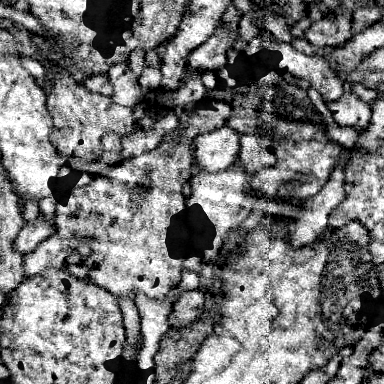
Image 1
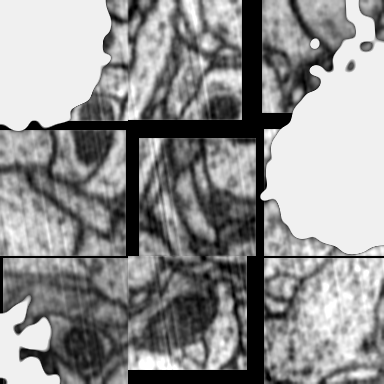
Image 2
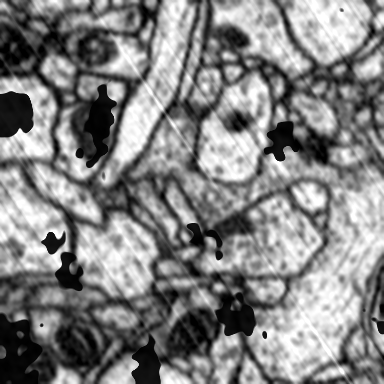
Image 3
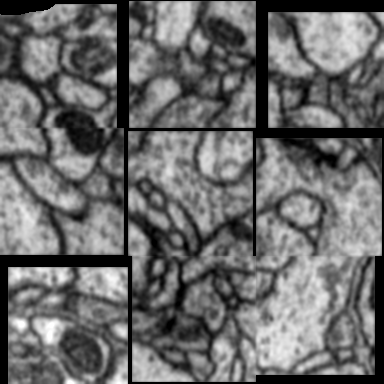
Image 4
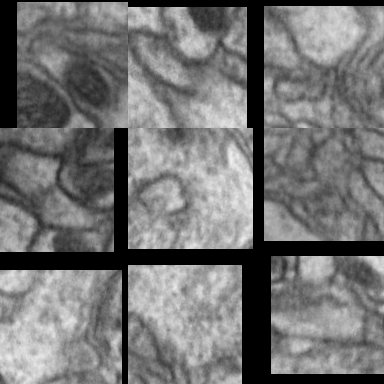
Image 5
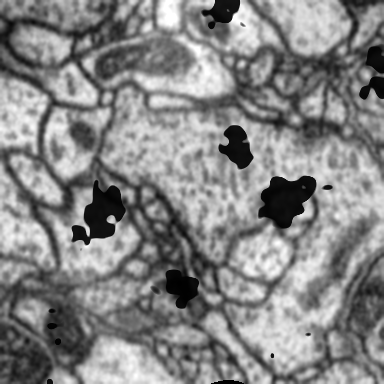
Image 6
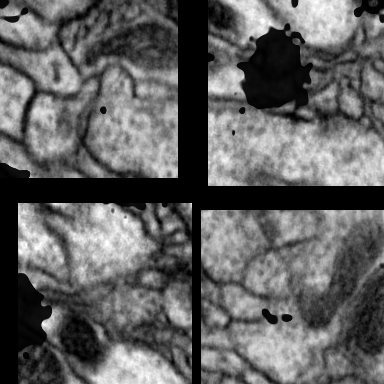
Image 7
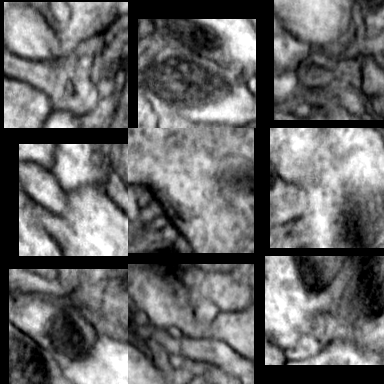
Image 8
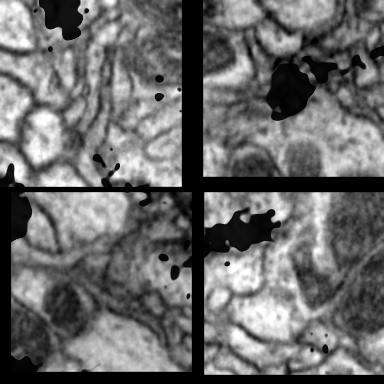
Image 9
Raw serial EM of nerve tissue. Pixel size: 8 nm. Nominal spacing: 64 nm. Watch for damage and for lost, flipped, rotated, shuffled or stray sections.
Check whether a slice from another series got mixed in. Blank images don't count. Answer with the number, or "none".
1

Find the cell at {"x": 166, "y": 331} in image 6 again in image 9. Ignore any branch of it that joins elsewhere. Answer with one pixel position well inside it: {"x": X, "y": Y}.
{"x": 262, "y": 354}

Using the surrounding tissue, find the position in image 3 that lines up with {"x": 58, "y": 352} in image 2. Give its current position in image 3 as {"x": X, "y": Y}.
{"x": 55, "y": 350}

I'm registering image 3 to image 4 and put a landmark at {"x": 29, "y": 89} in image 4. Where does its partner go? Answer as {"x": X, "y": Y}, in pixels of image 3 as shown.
{"x": 40, "y": 86}

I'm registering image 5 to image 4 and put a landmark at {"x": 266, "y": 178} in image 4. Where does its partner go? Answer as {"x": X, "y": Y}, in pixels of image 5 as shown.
{"x": 138, "y": 160}

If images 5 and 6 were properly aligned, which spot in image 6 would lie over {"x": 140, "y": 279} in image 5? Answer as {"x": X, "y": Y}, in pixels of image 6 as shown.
{"x": 155, "y": 143}

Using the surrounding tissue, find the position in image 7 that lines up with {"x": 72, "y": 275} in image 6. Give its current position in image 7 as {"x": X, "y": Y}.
{"x": 89, "y": 286}

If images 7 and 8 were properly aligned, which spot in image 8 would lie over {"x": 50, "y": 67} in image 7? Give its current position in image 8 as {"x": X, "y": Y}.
{"x": 68, "y": 83}

